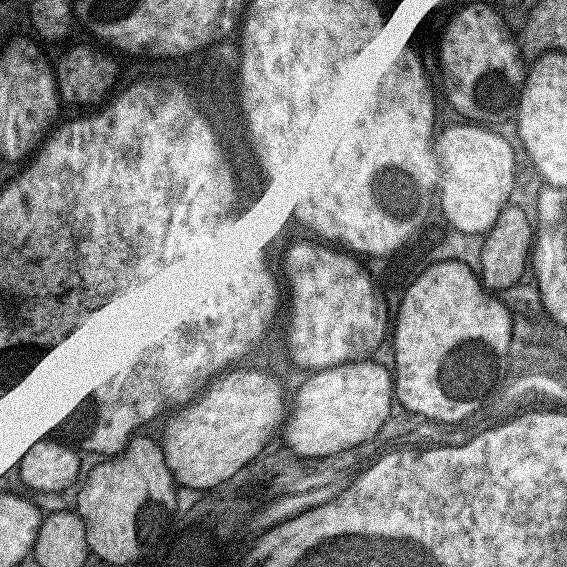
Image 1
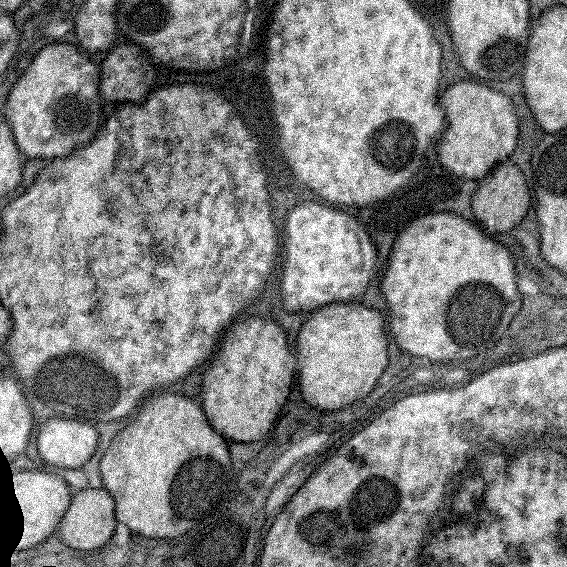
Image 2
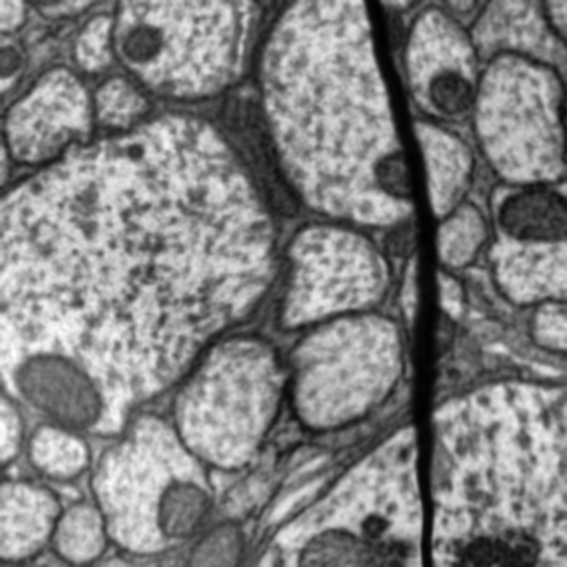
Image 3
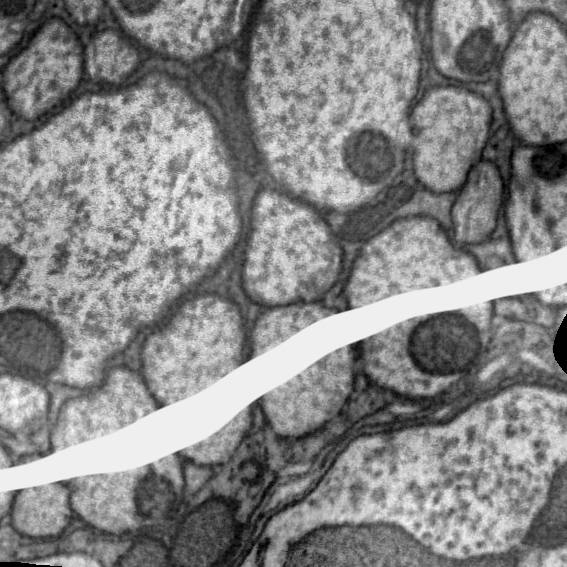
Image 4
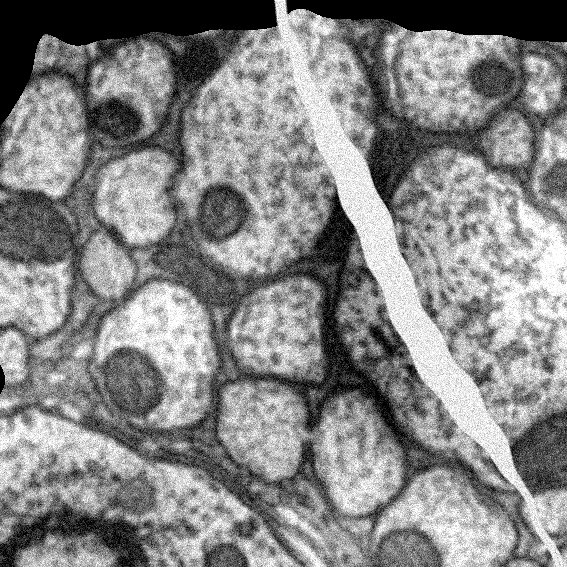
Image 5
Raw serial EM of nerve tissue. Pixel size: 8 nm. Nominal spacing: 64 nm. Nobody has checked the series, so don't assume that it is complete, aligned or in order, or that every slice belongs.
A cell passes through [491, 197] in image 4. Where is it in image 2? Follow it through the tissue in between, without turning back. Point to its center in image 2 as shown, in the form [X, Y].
[501, 201]

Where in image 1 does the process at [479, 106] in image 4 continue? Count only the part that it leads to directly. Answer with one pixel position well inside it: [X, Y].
[474, 168]

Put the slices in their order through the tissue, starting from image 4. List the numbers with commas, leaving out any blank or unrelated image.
4, 1, 3, 5, 2

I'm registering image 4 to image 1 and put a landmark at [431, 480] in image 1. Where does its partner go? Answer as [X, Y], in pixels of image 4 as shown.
[406, 461]

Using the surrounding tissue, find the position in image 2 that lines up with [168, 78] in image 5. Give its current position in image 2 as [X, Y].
[454, 15]

